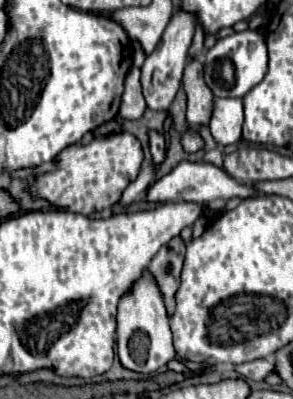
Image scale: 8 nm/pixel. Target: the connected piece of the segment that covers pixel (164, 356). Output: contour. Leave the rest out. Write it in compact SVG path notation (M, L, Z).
M143 270L141 278L135 280L133 286L119 300L117 354L121 364L135 372L155 372L157 368L165 366L171 358L175 358L165 300L155 276L149 270Z

